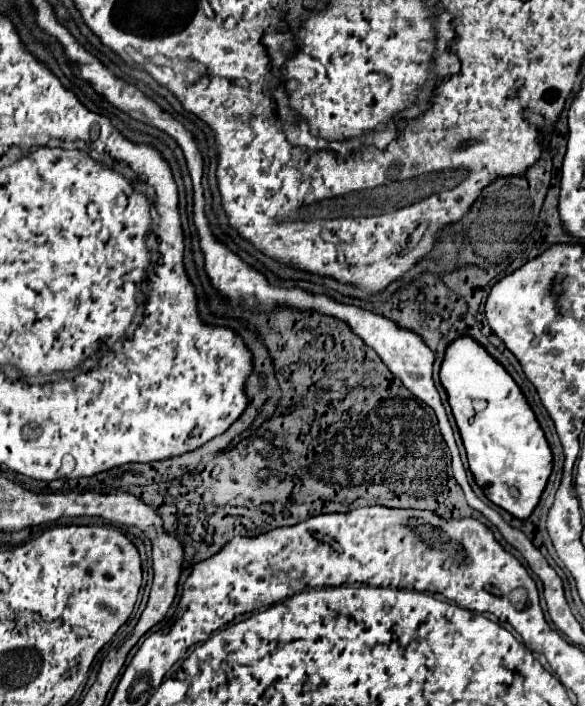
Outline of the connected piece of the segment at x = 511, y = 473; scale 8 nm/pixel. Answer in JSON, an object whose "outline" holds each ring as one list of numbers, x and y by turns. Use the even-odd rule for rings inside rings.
{"outline":[[460,337,446,349,446,357,440,369,440,381,448,393,448,403,460,429,460,437,468,453,468,467,474,475,474,481,480,485,484,495,494,505,502,507,516,519,528,519,536,509,540,495,548,483,548,477,552,473,552,451,522,391,506,373,506,369,470,337],[512,489,518,491,516,497,510,493]]}

